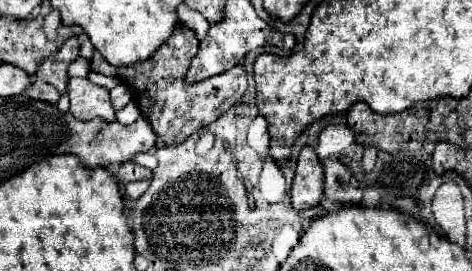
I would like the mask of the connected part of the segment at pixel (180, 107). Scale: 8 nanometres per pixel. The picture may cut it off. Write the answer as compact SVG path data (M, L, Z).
M176 25L174 33L152 55L152 59L146 59L130 67L112 67L98 51L94 51L90 63L92 63L92 71L120 77L126 85L130 85L134 89L134 101L142 117L150 121L152 129L162 139L162 143L180 145L194 131L210 125L214 119L218 119L222 113L234 107L246 91L246 71L242 65L232 67L225 73L210 77L202 83L188 85L184 81L186 67L190 67L190 59L198 53L198 43L200 41L196 39L192 29L188 29L186 25Z

